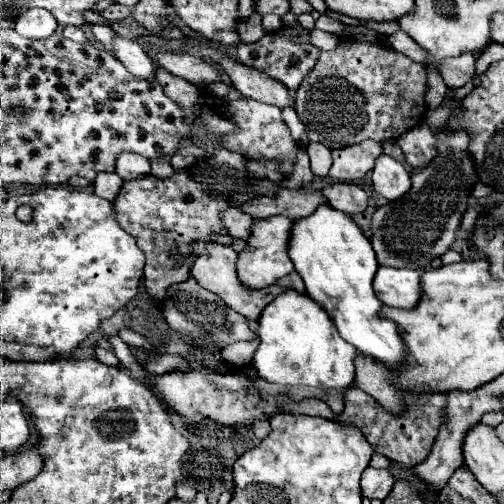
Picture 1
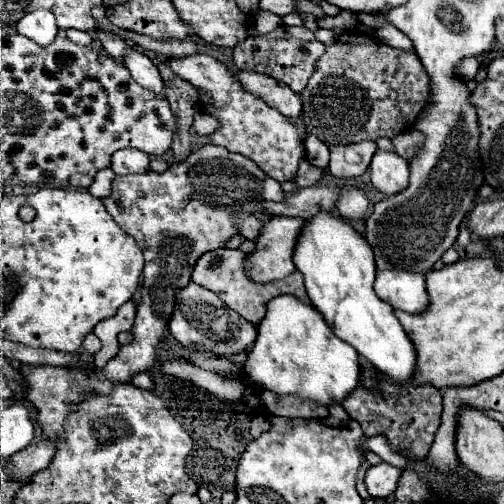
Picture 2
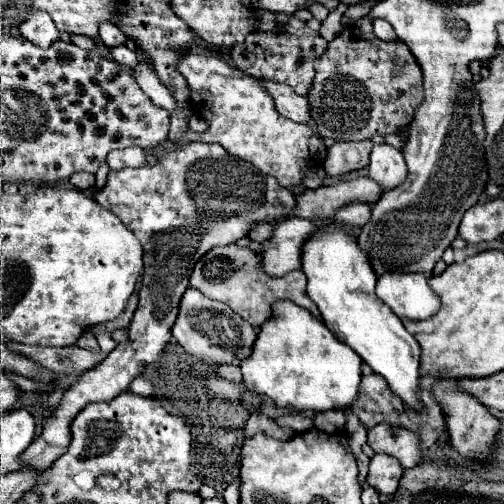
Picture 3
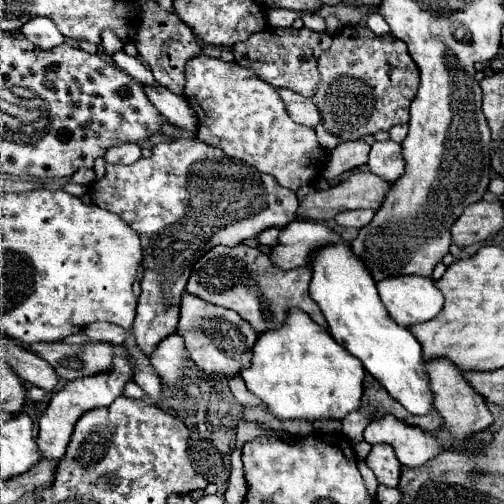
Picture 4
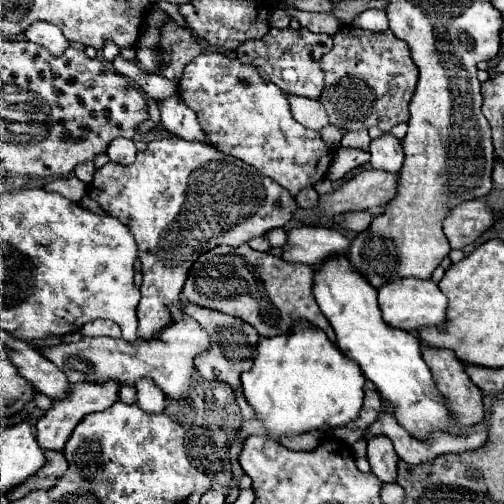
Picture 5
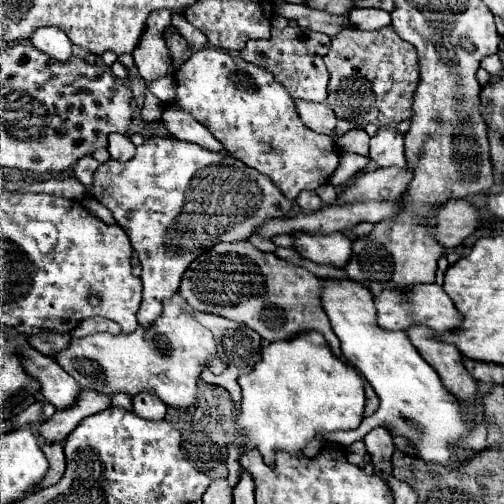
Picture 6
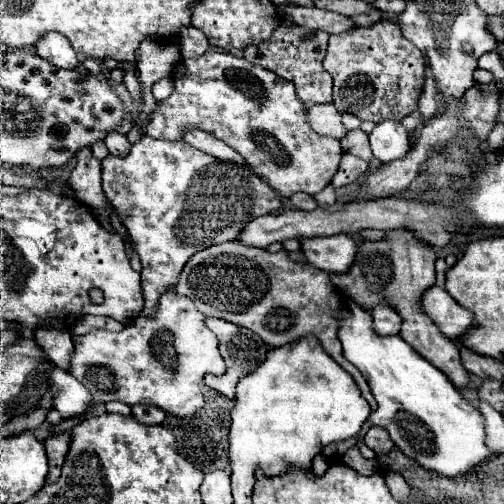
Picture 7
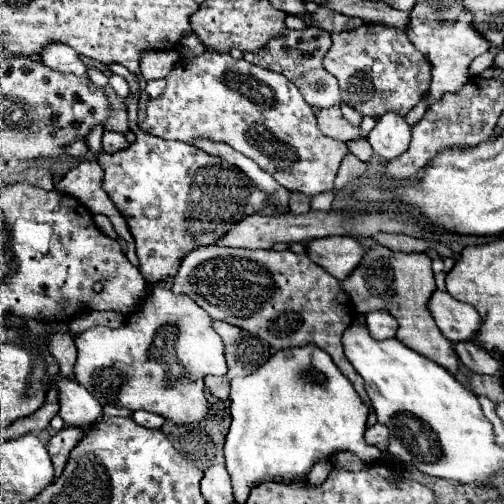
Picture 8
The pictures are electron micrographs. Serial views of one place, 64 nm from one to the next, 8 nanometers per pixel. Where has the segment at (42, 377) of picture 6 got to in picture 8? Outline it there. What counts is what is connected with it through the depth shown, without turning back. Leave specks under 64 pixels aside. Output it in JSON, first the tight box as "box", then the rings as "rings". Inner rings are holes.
{"box":[58,378,102,430],"rings":[[[58,378],[58,404],[60,404],[60,418],[64,420],[66,426],[82,428],[88,430],[92,428],[100,416],[102,416],[102,406],[100,402],[84,390],[76,380],[68,378]]]}

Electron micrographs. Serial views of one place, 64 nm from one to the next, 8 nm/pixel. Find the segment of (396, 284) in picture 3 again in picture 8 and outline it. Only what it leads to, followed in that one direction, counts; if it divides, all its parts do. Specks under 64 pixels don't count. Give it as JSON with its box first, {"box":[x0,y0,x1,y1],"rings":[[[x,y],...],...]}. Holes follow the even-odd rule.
{"box":[366,290,482,344],"rings":[[[436,290],[428,302],[428,308],[440,332],[454,344],[472,340],[482,326],[476,308],[472,304],[452,298],[448,292]],[[370,312],[366,314],[366,328],[374,340],[388,340],[396,334],[396,320],[388,312]]]}

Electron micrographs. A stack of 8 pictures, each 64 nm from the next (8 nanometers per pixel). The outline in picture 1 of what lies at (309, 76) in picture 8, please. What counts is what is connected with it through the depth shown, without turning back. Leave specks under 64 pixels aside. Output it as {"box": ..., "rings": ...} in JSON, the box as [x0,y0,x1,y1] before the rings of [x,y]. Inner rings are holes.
{"box":[236,36,320,90],"rings":[[[264,36],[258,42],[238,44],[238,48],[236,48],[236,60],[240,64],[250,66],[250,68],[256,68],[256,70],[268,74],[270,78],[282,82],[290,90],[298,90],[300,88],[302,80],[314,68],[318,56],[320,56],[320,48],[316,48],[314,44],[310,44],[310,42],[308,44],[306,42],[297,42],[294,39],[284,38],[284,36],[274,36],[274,38]]]}

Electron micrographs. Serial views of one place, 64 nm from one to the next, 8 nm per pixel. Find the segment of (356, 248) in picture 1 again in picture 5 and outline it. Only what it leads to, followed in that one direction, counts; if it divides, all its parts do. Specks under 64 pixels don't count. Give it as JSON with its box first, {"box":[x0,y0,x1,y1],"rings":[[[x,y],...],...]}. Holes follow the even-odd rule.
{"box":[314,256,454,444],"rings":[[[346,256],[324,262],[320,272],[314,274],[316,302],[324,316],[328,316],[342,354],[354,360],[362,374],[376,386],[384,402],[384,412],[392,414],[410,436],[428,444],[432,432],[450,430],[454,416],[448,410],[444,396],[438,392],[430,368],[422,360],[420,340],[414,338],[412,332],[392,328],[382,320],[376,294],[378,292],[348,266]]]}

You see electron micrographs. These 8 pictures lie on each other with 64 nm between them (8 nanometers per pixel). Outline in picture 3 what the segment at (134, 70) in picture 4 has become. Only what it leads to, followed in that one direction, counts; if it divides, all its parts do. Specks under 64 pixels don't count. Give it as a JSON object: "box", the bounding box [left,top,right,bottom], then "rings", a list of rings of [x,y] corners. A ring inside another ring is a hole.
{"box":[110,46,138,72],"rings":[[[116,46],[116,48],[110,50],[110,54],[124,68],[128,68],[132,72],[138,68],[138,56],[136,56],[136,52],[130,52],[126,46]]]}

